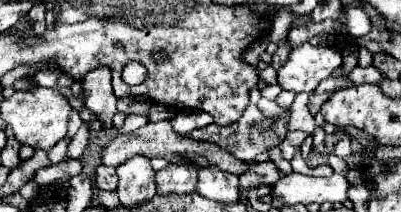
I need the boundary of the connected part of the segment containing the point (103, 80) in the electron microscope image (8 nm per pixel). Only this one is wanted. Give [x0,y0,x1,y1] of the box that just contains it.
[82,66,116,128]

